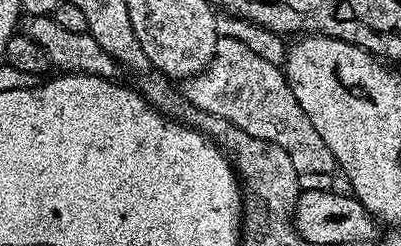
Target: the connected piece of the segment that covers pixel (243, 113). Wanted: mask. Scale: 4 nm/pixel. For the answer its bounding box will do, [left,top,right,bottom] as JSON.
[181,37,336,174]

